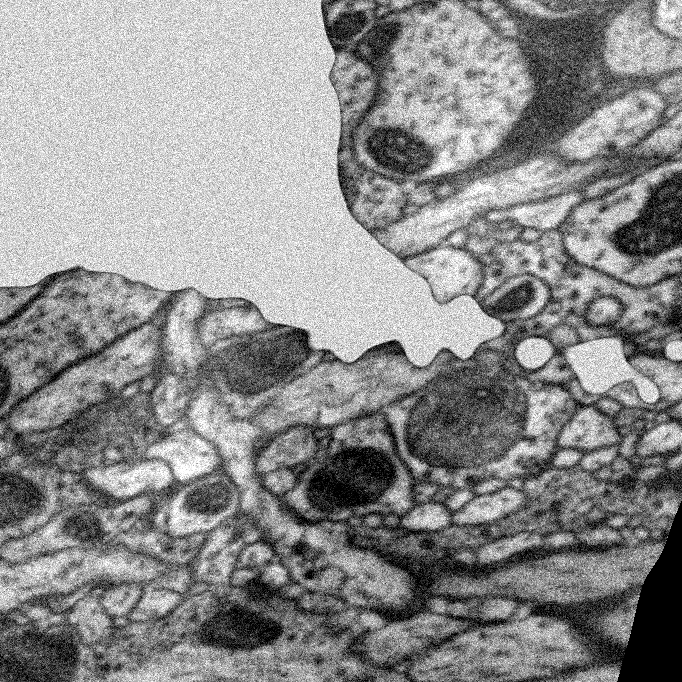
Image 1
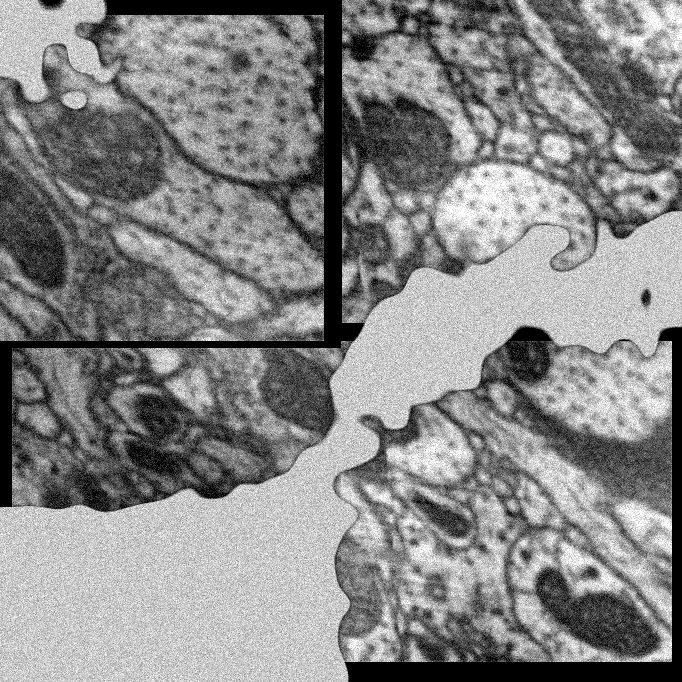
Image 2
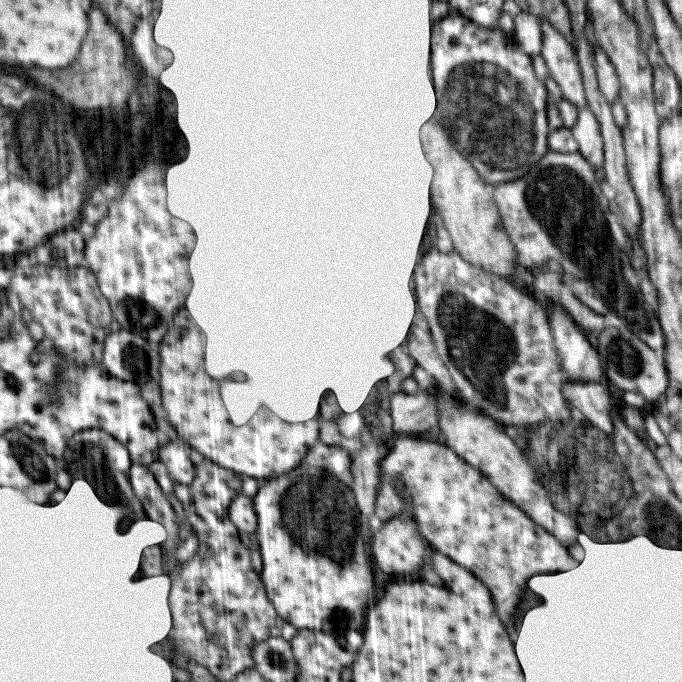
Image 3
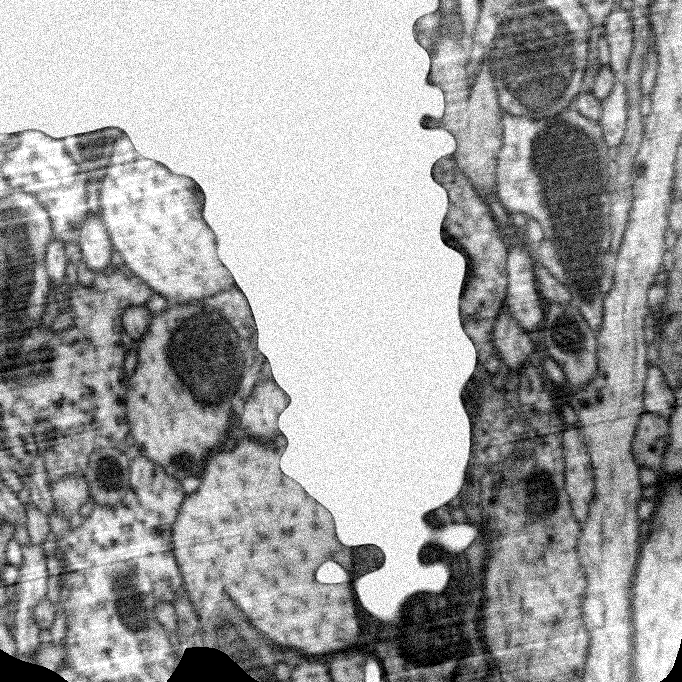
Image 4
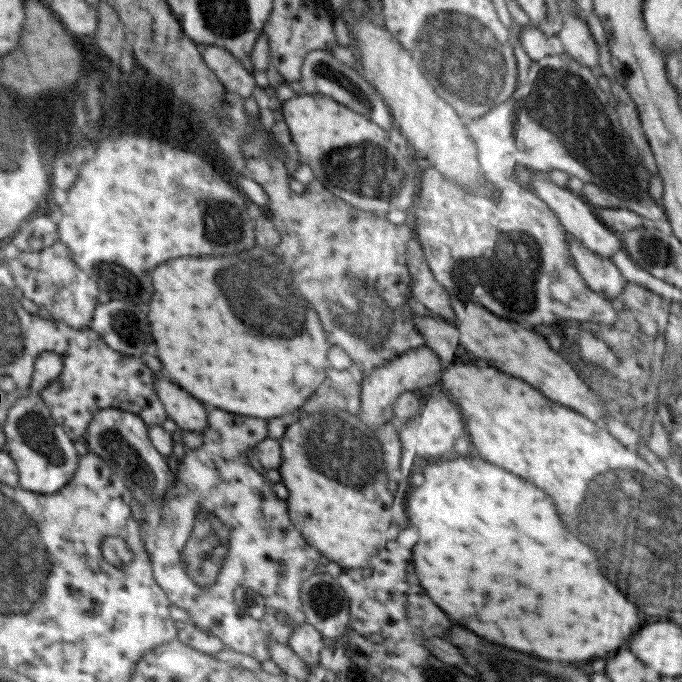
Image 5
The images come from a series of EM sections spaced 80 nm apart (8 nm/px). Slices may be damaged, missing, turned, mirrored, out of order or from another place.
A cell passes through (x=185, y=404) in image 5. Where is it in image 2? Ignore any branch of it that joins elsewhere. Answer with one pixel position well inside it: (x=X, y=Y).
(x=558, y=148)

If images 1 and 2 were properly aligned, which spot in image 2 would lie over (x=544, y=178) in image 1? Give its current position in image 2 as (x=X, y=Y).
(x=567, y=490)

